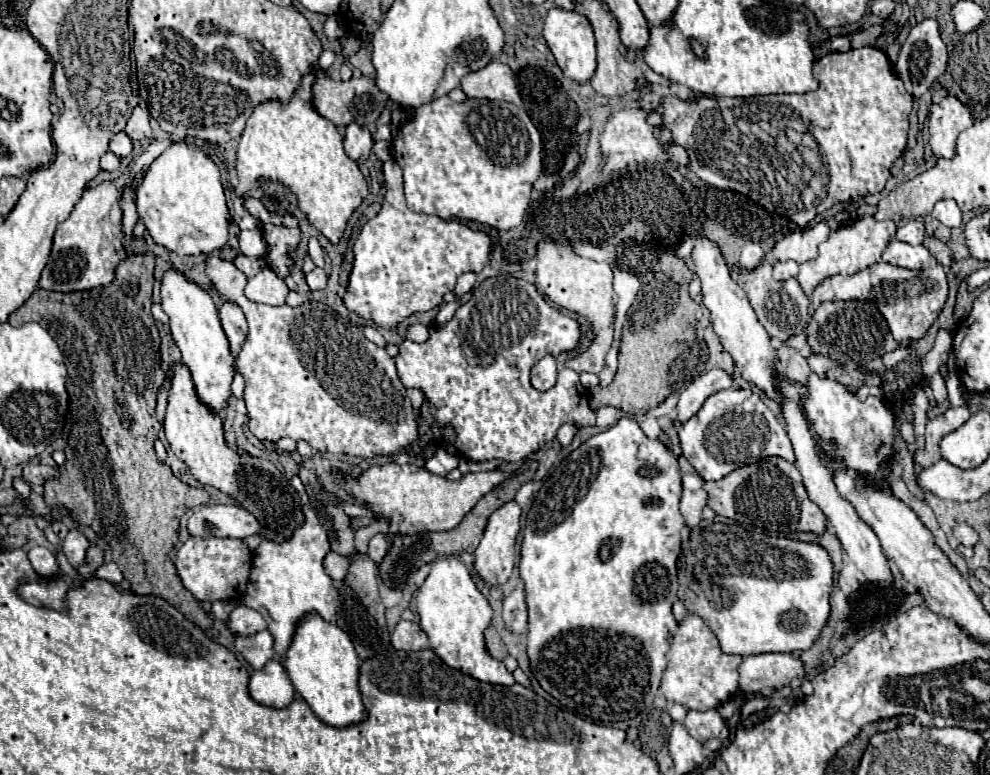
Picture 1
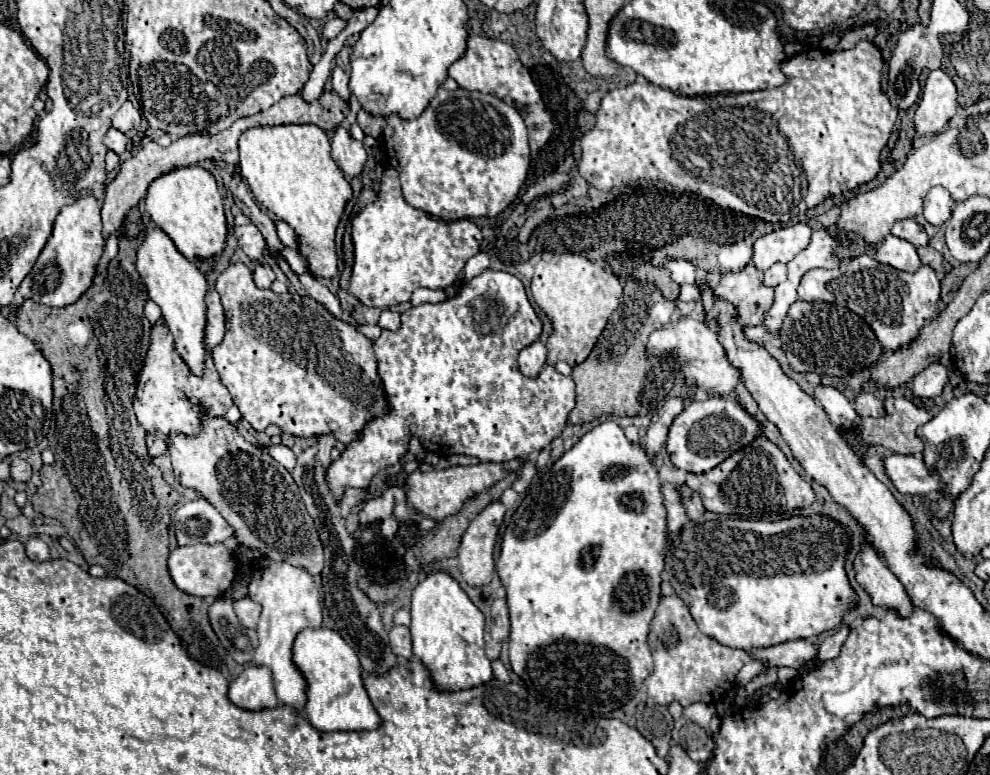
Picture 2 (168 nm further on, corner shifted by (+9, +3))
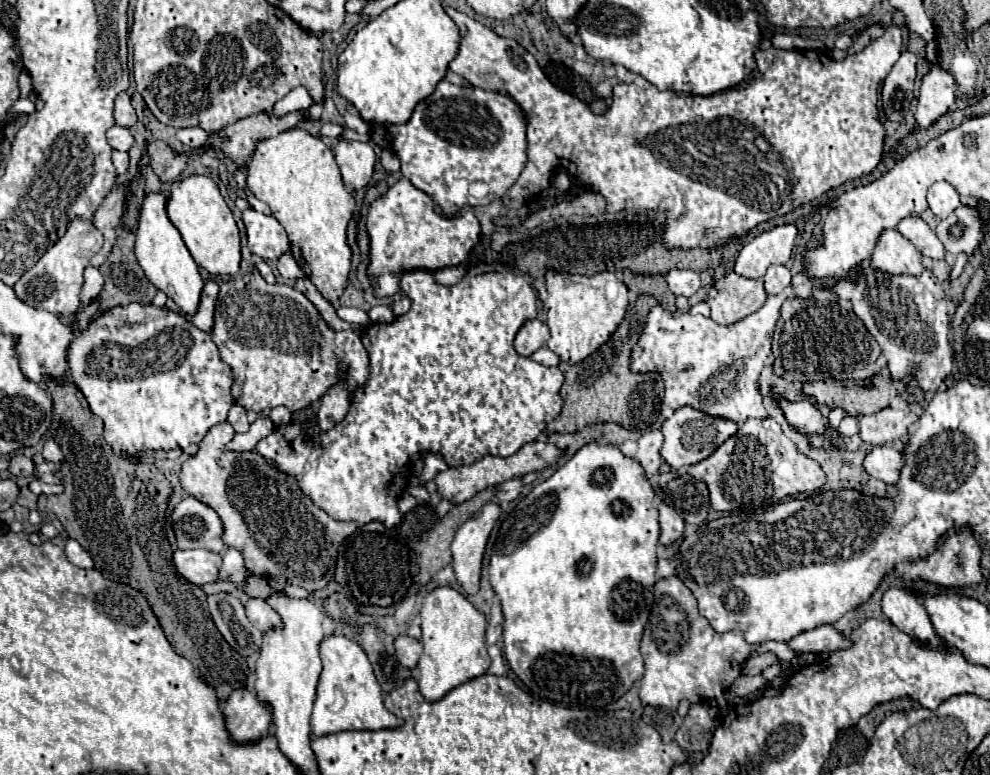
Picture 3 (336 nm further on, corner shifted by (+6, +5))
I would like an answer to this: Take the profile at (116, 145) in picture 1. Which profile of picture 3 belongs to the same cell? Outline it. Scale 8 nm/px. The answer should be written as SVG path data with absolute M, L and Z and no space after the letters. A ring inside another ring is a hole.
M113 125L109 131L107 131L107 141L113 149L117 151L129 151L131 145L135 143L133 141L133 135L129 133L129 129L125 127L119 127L119 125Z

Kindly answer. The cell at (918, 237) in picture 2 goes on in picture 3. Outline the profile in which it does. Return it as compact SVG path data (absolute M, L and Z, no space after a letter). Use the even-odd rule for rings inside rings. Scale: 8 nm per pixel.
M917 215L905 217L897 225L897 231L903 237L907 237L923 255L927 255L931 259L943 259L945 249L943 249L941 241L937 239L937 235L929 229L929 225L921 217L917 217Z

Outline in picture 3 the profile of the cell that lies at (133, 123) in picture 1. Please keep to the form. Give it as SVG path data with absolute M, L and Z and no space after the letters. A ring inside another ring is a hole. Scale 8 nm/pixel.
M121 93L115 101L115 121L121 127L131 127L137 123L137 115L135 115L135 109L127 93Z

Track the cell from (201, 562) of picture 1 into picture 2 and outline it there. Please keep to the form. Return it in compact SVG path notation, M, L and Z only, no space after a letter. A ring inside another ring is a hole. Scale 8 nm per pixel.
M222 543L178 547L170 553L168 569L178 589L198 597L220 597L232 587L232 581L236 579L236 561L232 559L232 551Z

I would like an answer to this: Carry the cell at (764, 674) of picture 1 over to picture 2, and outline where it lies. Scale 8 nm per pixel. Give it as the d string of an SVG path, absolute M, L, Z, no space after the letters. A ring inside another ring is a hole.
M808 639L786 641L780 645L774 645L774 647L754 651L754 659L766 661L768 665L774 665L774 667L784 665L784 667L792 667L792 669L804 667L816 655L818 655L818 645L814 641L808 641Z

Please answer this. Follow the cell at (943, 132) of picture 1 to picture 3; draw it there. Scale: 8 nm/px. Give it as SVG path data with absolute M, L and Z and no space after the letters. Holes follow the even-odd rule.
M933 65L923 77L919 91L921 93L915 111L915 121L919 127L929 127L955 103L955 79L939 65Z

